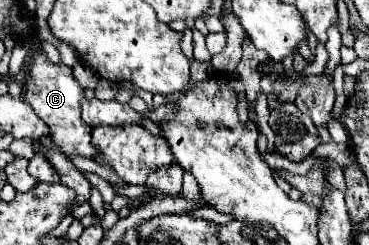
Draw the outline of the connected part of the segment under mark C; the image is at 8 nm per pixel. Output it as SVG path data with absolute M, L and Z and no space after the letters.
M38 54L30 66L30 76L22 84L24 84L24 100L50 126L50 134L64 154L78 154L84 158L94 158L96 154L100 154L100 150L96 150L90 144L92 128L80 116L84 88L74 78L70 66L52 64L46 58L46 54Z

